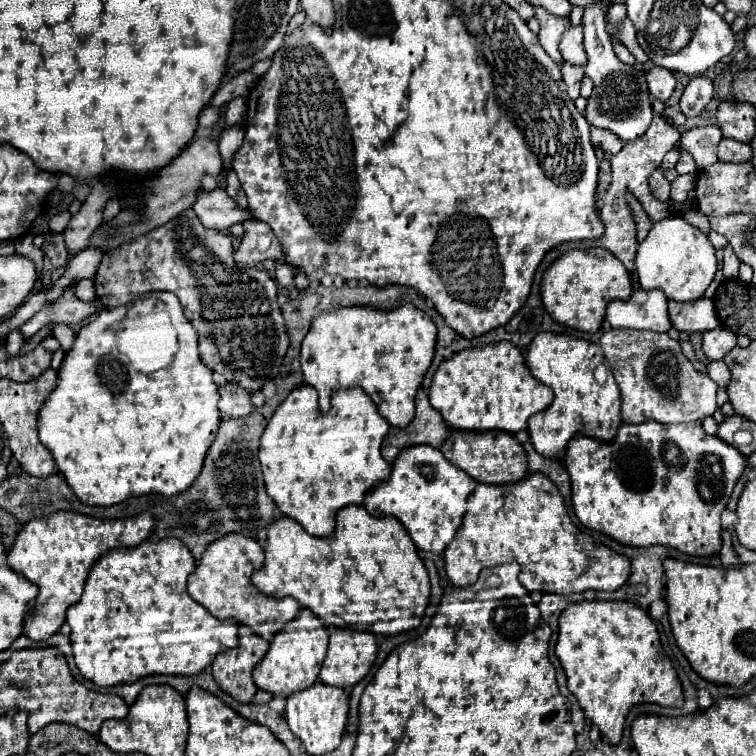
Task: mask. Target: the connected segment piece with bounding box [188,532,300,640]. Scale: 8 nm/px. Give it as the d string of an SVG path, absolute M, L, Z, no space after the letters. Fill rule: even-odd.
M238 532L222 536L220 540L208 544L202 558L198 560L196 570L188 576L188 594L202 606L206 606L208 612L212 612L212 616L220 620L234 618L240 624L248 624L254 634L272 640L272 636L280 632L280 628L284 628L284 624L298 614L300 604L292 598L276 600L276 596L264 596L250 582L252 572L260 568L262 562L264 552L256 540L240 536Z

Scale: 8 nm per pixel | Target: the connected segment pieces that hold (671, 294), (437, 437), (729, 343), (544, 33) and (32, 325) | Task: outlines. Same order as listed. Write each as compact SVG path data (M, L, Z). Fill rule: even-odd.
M668 216L656 222L636 252L636 274L644 290L658 288L670 300L702 298L716 272L714 246L698 228L680 216Z
M420 388L416 394L414 420L404 428L390 426L388 436L382 442L382 456L384 456L384 460L392 462L398 456L398 452L406 446L430 444L430 446L438 448L446 440L446 434L448 434L446 422L436 412L436 408L430 406L428 392L424 388Z
M722 325L702 334L702 350L708 360L722 360L724 354L730 352L734 344L736 344L736 334L728 332Z
M536 8L536 20L540 22L540 44L542 48L562 66L564 64L564 58L558 50L558 42L560 38L572 28L572 22L568 16L552 16L546 8Z
M72 280L60 294L60 298L52 304L52 308L44 308L40 314L36 314L28 324L24 324L20 330L24 334L24 338L28 340L30 336L34 336L42 326L46 324L54 324L54 322L64 322L64 324L72 324L72 322L80 322L86 316L90 316L92 312L96 312L94 304L86 304L76 298L74 294L74 284L78 280Z

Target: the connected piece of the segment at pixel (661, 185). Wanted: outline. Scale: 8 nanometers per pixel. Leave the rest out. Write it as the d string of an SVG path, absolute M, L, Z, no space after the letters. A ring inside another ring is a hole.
M661 168L656 169L650 176L650 190L654 192L654 196L662 202L668 202L670 198L670 182L666 180Z

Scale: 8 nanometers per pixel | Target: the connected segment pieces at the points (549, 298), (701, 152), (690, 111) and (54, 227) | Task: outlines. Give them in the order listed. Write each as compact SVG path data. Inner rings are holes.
M596 248L596 252L564 252L544 272L540 284L540 298L544 300L544 308L548 308L548 314L556 322L582 332L596 332L602 326L606 304L610 300L628 300L630 294L632 284L628 270L606 248Z
M698 126L682 134L680 146L694 156L696 166L702 170L718 160L716 146L720 140L722 140L722 132L718 126Z
M694 76L690 78L688 86L684 88L684 94L680 98L680 110L684 116L696 116L702 108L708 106L714 94L714 84L708 76Z
M64 211L51 217L48 224L49 231L53 234L62 233L64 228L68 225L71 216L69 211Z

